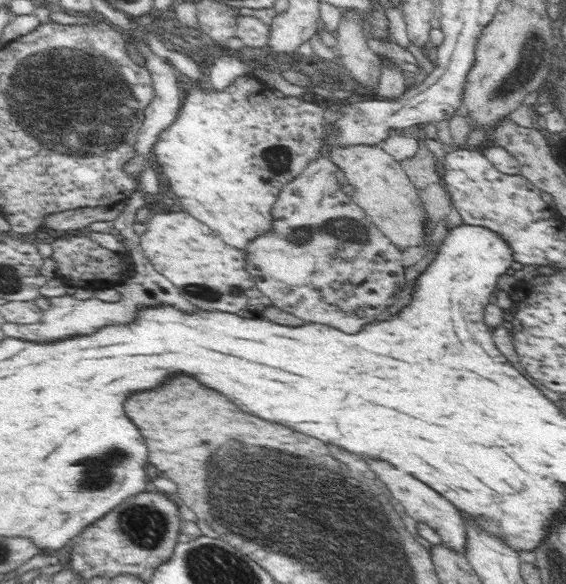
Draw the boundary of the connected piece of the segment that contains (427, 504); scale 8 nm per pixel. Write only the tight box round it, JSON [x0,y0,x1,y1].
[365,459,466,555]

